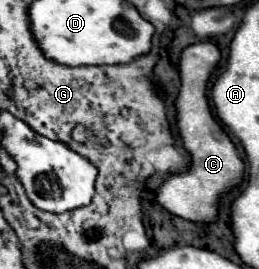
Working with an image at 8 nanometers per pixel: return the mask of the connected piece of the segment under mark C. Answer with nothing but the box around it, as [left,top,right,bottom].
[155,41,243,223]

